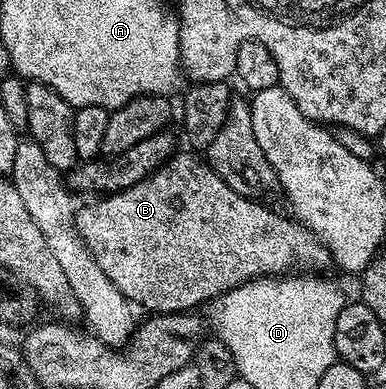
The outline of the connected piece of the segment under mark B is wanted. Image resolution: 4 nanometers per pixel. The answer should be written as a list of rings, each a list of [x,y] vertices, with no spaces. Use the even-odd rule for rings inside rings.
[[[176,153],[145,180],[124,190],[108,193],[100,202],[80,205],[75,228],[93,252],[101,272],[117,284],[119,291],[144,311],[156,314],[182,314],[208,303],[234,286],[244,286],[264,276],[287,276],[292,272],[323,272],[333,259],[327,245],[311,229],[294,217],[286,218],[259,202],[242,196],[202,157]]]

